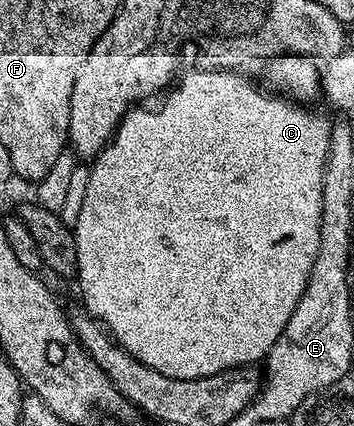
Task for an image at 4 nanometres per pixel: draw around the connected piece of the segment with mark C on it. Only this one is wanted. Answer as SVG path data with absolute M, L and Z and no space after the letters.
M238 69L228 71L191 71L183 70L177 76L176 82L161 96L162 104L159 107L146 107L150 105L138 105L126 112L124 118L118 122L118 128L114 131L114 138L107 143L105 149L100 152L93 160L90 167L90 180L88 181L88 193L84 193L84 205L80 209L78 224L72 229L74 240L76 241L76 253L78 254L78 274L76 284L82 290L82 303L87 312L93 315L95 319L102 322L102 326L114 336L115 341L119 343L124 350L132 353L144 365L156 369L156 373L164 373L164 377L173 379L199 379L205 375L215 375L221 371L226 371L230 367L245 367L254 365L265 360L269 355L272 345L280 337L280 333L288 325L296 305L306 288L308 277L312 273L312 265L316 253L320 249L320 213L322 212L322 194L324 193L324 169L326 168L326 158L330 148L330 129L331 120L326 120L318 111L310 111L309 106L293 102L277 93L267 93L261 86L257 87L252 80Z

